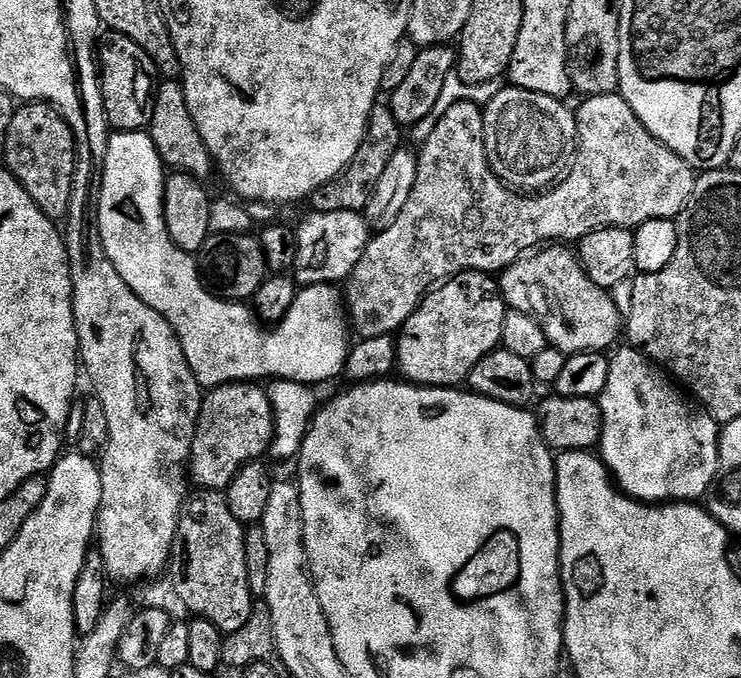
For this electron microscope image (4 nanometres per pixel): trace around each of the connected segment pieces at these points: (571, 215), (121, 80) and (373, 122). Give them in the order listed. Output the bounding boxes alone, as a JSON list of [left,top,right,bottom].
[[346,92,696,338],[98,30,154,132],[310,102,402,213]]

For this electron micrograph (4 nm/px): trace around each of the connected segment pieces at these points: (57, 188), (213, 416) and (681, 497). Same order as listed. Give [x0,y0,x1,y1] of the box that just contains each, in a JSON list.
[[2,102,76,222],[186,382,272,490],[598,346,721,504]]

